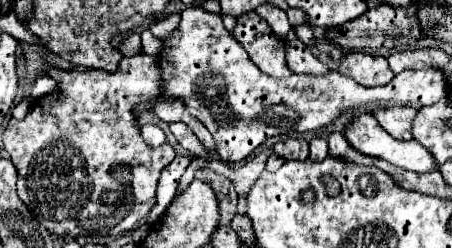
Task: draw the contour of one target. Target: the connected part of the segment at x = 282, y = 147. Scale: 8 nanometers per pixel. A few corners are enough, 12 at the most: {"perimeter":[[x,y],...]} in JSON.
{"perimeter":[[290,138],[274,152],[290,160],[308,160],[308,142]]}

